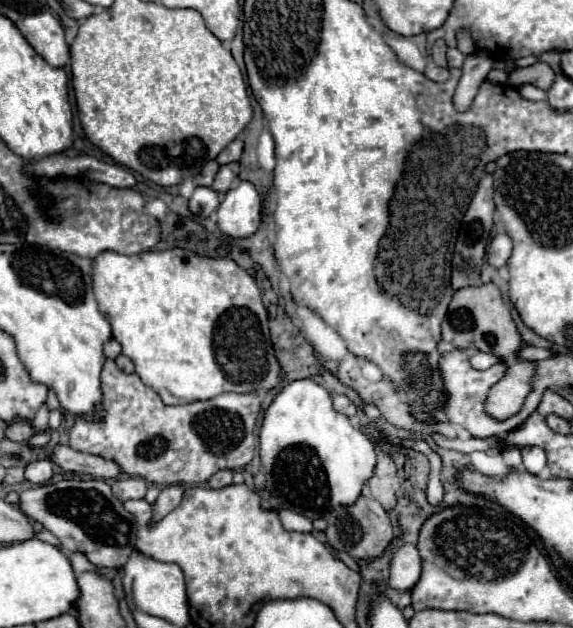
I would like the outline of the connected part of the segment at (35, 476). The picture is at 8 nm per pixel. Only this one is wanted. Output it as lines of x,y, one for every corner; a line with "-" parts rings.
35,460
27,464
25,470
25,478
33,484
45,484
49,482
53,476
53,464
49,460

